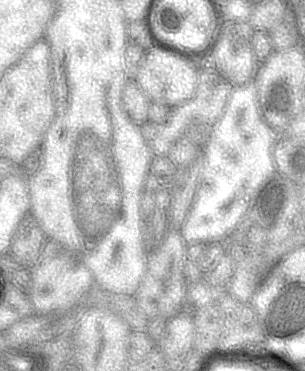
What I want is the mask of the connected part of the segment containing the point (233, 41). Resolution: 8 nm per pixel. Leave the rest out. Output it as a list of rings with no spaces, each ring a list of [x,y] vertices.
[[[227,21],[213,51],[216,70],[232,87],[243,86],[254,68],[254,28],[248,21]]]

